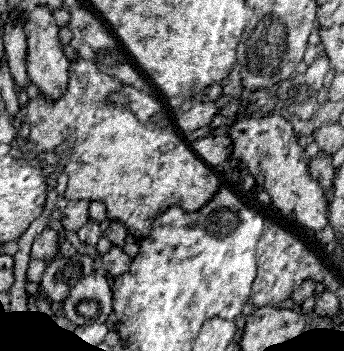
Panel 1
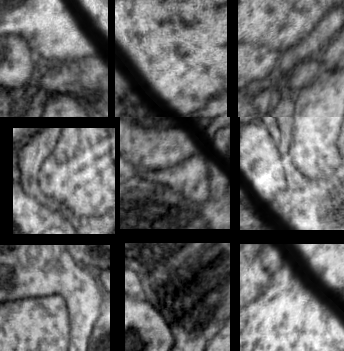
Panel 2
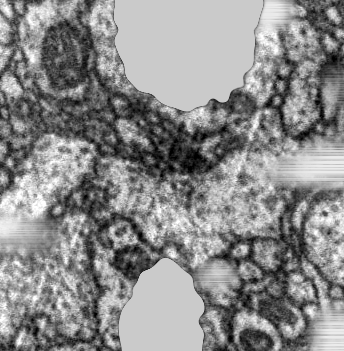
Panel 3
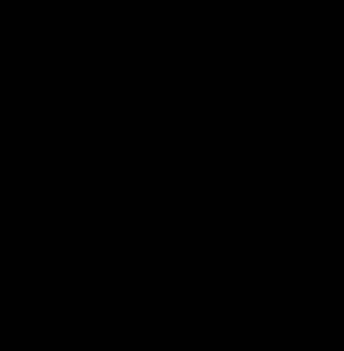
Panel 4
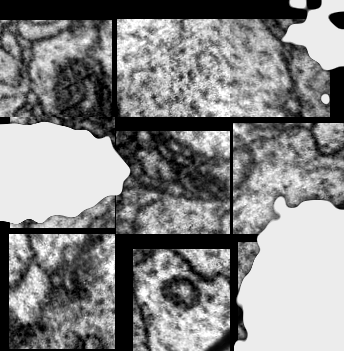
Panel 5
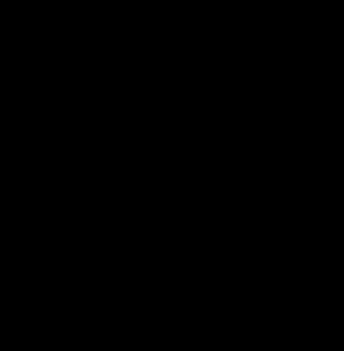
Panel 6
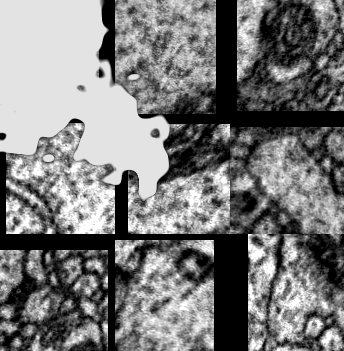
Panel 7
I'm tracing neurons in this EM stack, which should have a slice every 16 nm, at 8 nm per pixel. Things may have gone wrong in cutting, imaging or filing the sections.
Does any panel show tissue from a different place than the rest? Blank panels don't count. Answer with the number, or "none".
2

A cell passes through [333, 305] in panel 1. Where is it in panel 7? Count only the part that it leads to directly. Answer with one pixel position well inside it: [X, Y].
[331, 341]

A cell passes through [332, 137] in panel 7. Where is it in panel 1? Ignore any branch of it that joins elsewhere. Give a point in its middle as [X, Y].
[330, 137]

